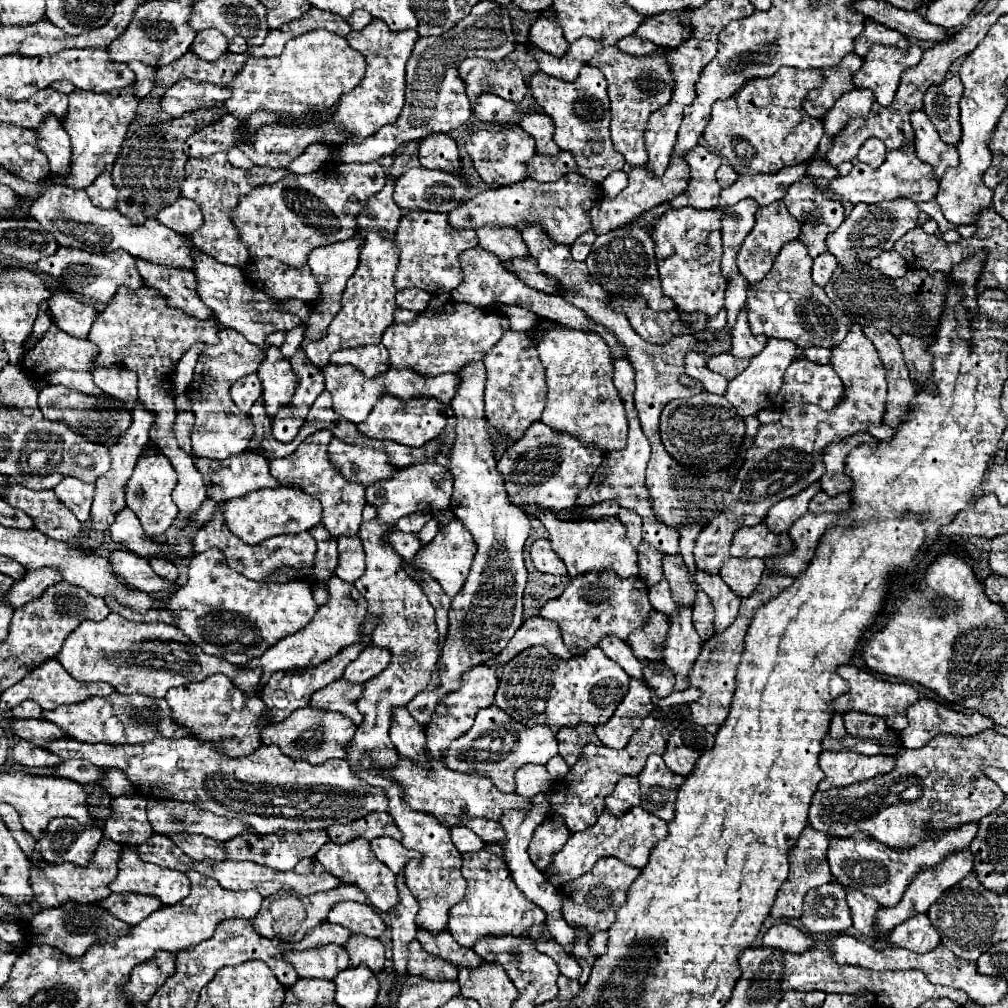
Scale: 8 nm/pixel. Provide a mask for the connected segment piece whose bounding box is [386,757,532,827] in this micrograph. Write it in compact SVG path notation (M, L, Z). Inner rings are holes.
M408 759L398 761L394 769L390 769L386 775L398 781L404 787L404 801L416 809L416 811L426 811L434 815L438 821L448 823L450 827L460 827L462 817L488 817L492 821L500 821L504 811L510 809L522 809L528 811L532 809L532 801L528 797L520 797L518 793L500 793L488 777L482 777L478 773L456 773L448 767L442 767L438 761L430 759L432 769L424 769Z

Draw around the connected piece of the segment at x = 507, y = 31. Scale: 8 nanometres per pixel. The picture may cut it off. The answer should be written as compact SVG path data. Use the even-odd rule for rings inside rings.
M478 1L464 21L456 23L448 33L438 37L420 37L406 65L406 105L412 105L414 119L426 119L426 127L442 129L444 133L458 129L472 115L464 83L458 75L460 61L486 55L490 61L502 61L516 47L512 19L504 5L496 1Z

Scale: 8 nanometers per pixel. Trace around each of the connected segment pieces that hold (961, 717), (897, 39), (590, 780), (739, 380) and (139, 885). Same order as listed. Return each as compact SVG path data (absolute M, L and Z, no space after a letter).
M918 699L914 705L908 707L908 727L902 731L902 745L906 749L918 749L924 747L932 737L938 733L950 733L950 735L976 735L984 729L992 729L994 721L984 717L978 711L956 711L952 707L946 707L932 699Z
M872 19L864 21L864 31L856 37L856 55L864 57L868 53L868 47L874 43L882 45L894 45L894 47L908 47L908 39L900 35L896 29L888 29L886 25L880 25Z
M660 709L656 711L656 715L644 717L642 725L650 725L650 729L644 729L644 727L636 729L636 733L630 737L628 745L626 745L624 749L620 749L620 751L618 751L618 749L612 749L612 747L606 747L606 745L584 745L584 747L582 747L580 759L578 759L576 765L570 769L570 773L572 773L570 782L562 781L558 792L553 794L553 802L550 802L552 811L554 811L554 813L560 813L560 817L564 817L566 827L568 827L572 833L576 833L576 831L586 831L590 825L596 823L596 819L600 817L600 813L602 813L602 809L604 809L604 797L612 793L612 789L614 789L618 777L622 777L622 775L638 775L638 773L644 769L644 763L646 763L646 759L648 759L650 753L664 753L666 741L668 741L668 737L670 737L670 733L676 729L678 721L664 725L664 723L658 721L658 713L660 713Z
M768 339L766 347L762 349L762 353L758 357L750 359L750 365L732 381L728 381L728 389L724 393L726 401L742 415L758 415L760 409L772 407L772 399L774 395L780 391L782 387L782 377L786 367L794 361L794 349L796 345L792 341L784 341L784 339Z
M122 845L120 851L120 859L118 859L118 877L110 883L110 889L116 893L146 893L146 895L154 895L162 901L162 905L174 905L178 901L182 901L184 897L188 897L190 893L190 881L182 871L174 871L174 869L162 869L158 865L146 863L140 859L140 855L136 853L134 845Z

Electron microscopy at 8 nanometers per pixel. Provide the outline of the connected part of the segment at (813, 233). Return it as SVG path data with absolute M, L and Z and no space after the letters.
M804 177L802 181L796 181L788 193L784 195L784 205L788 207L788 211L792 213L792 217L796 217L802 225L802 231L800 231L800 241L808 247L808 253L812 259L816 259L820 253L826 253L828 251L828 245L826 245L826 237L828 233L836 231L842 221L844 221L844 209L842 209L842 203L838 203L838 207L834 205L834 199L828 199L828 193L820 193L820 189L816 189L814 181L810 177Z

